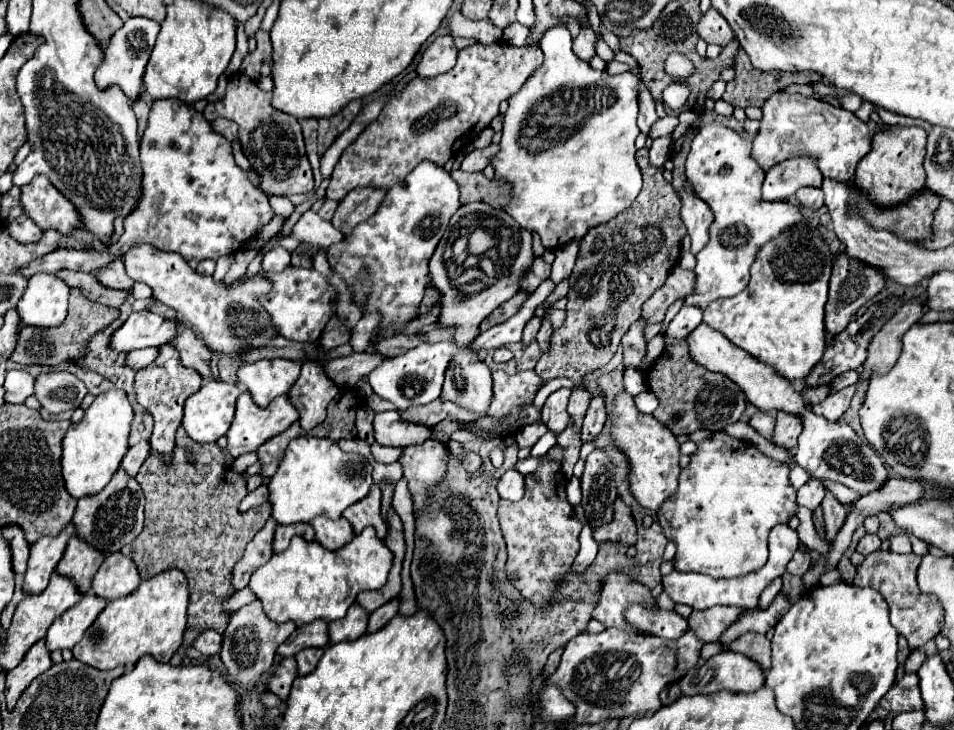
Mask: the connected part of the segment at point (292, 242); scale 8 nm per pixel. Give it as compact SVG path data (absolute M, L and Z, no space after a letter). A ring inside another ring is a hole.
M306 211L300 217L298 225L294 225L288 235L284 235L276 245L270 245L270 243L260 245L258 251L260 253L268 253L274 247L284 247L288 253L292 253L302 243L308 243L312 247L324 247L324 249L328 249L330 245L338 243L342 237L344 235L338 229L334 229L330 221L320 219L320 215L314 213L314 211Z

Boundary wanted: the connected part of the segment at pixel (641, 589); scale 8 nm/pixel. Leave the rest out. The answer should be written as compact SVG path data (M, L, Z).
M610 573L604 579L604 585L600 589L600 601L592 613L592 617L606 627L618 627L632 631L630 625L624 621L624 609L630 603L640 603L644 599L644 605L652 605L652 595L650 589L642 583L630 581L626 575L620 573Z

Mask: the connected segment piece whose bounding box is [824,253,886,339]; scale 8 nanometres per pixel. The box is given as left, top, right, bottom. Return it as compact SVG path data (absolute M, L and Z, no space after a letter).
M846 253L838 255L832 267L832 279L830 279L830 293L828 293L828 303L826 303L826 317L824 317L824 327L826 327L826 335L832 339L838 333L842 333L842 329L846 329L846 325L850 323L852 315L866 303L870 301L878 291L882 291L884 287L884 277L880 277L880 273L876 273L876 269L856 261L856 259L848 259Z

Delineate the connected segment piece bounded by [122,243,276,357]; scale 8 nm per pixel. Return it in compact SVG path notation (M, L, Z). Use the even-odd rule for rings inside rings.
M134 245L122 255L126 275L132 281L142 281L152 287L154 299L182 313L202 335L202 341L210 351L224 353L230 357L238 357L242 351L250 347L264 347L276 333L272 333L272 325L268 325L268 315L260 309L256 301L258 295L264 295L270 285L260 277L252 277L246 283L236 281L230 287L224 283L214 283L212 277L198 275L188 267L188 263L176 253L164 253L152 245Z

